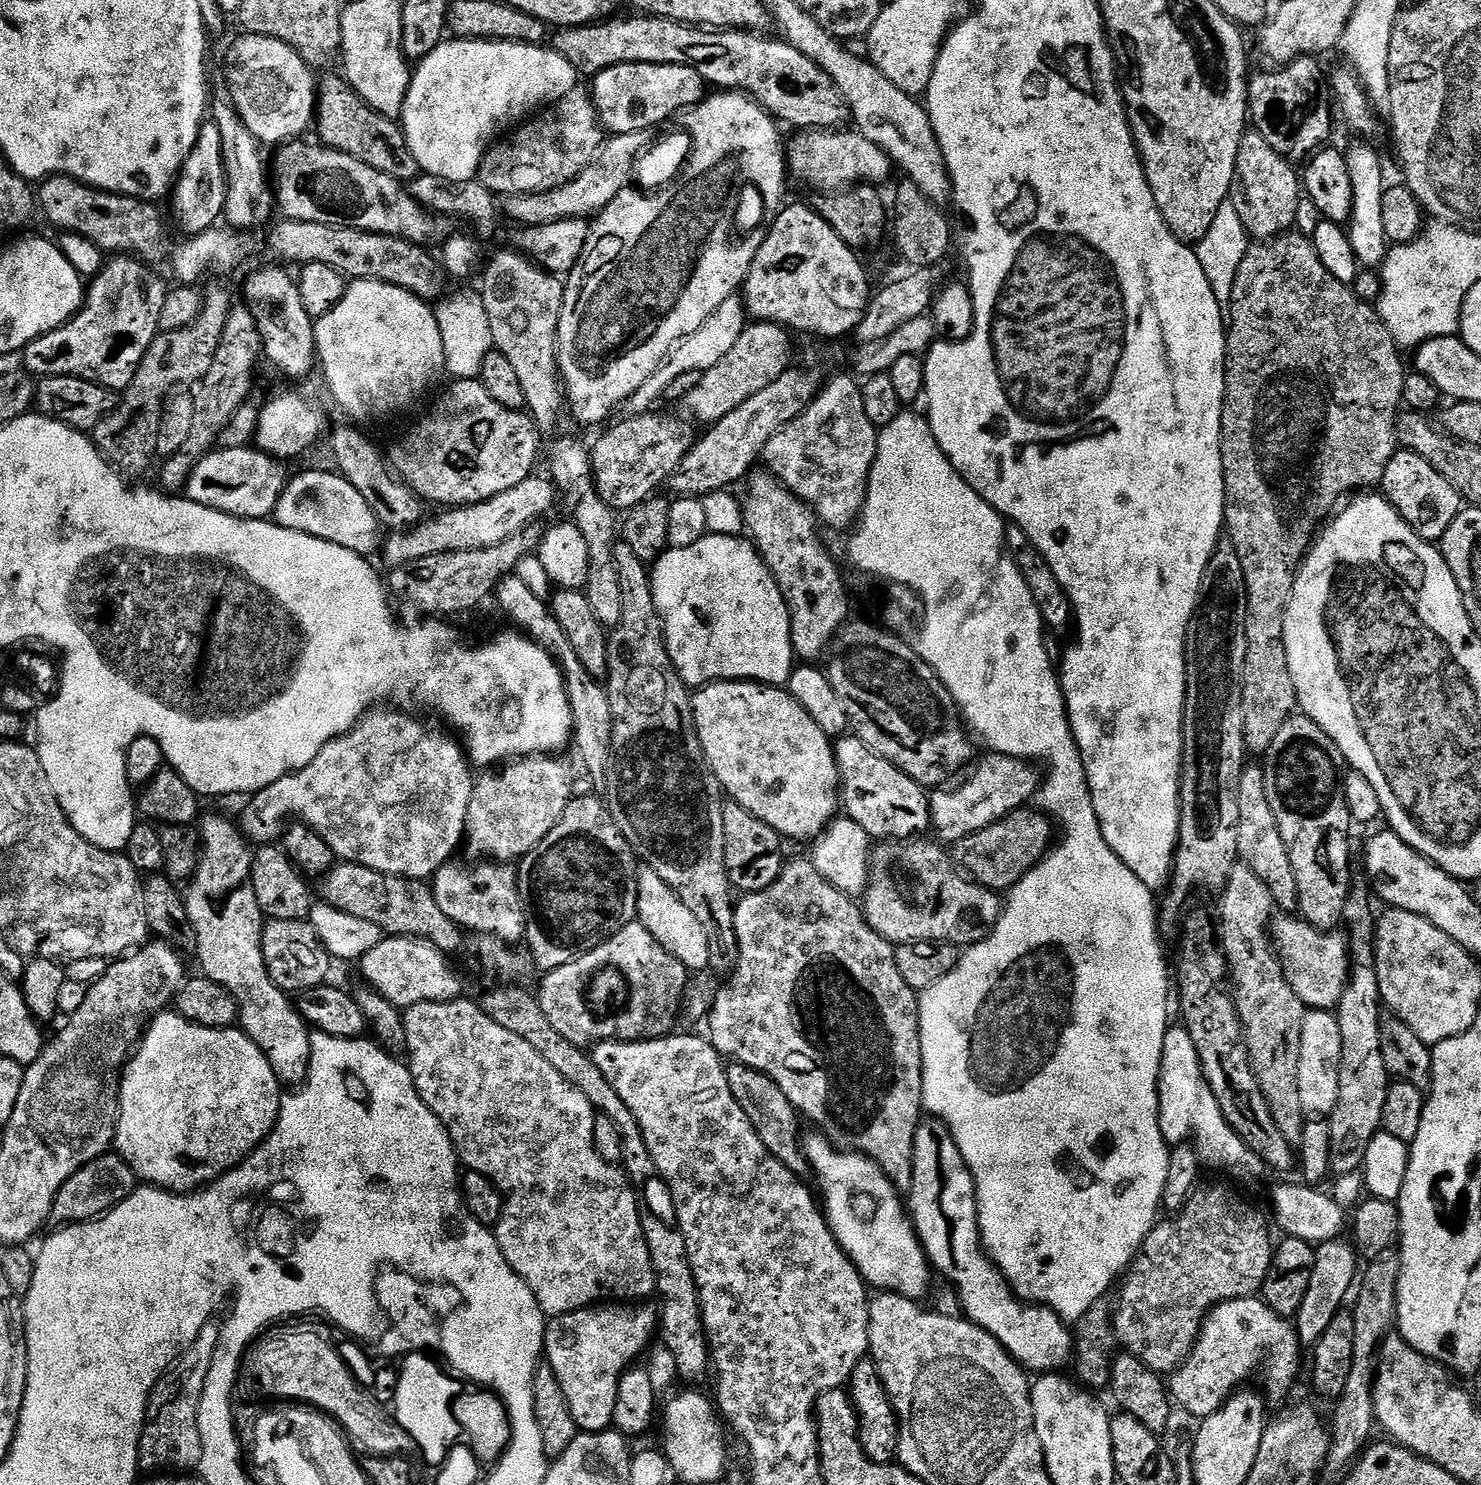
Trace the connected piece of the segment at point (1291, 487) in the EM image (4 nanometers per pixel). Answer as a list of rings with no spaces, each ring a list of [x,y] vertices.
[[[1289,230],[1272,240],[1252,242],[1242,259],[1234,279],[1230,327],[1227,329],[1228,347],[1224,349],[1224,405],[1220,427],[1220,453],[1224,467],[1224,523],[1227,539],[1231,540],[1242,562],[1242,574],[1246,578],[1248,592],[1260,592],[1268,600],[1280,600],[1284,596],[1284,584],[1292,584],[1296,570],[1304,561],[1304,555],[1312,546],[1318,529],[1333,515],[1332,507],[1347,492],[1372,490],[1380,485],[1386,474],[1390,458],[1398,450],[1396,443],[1396,417],[1402,408],[1402,386],[1406,375],[1402,350],[1394,342],[1390,330],[1382,322],[1379,311],[1371,303],[1360,300],[1349,285],[1343,284],[1319,261],[1311,239],[1297,230]]]

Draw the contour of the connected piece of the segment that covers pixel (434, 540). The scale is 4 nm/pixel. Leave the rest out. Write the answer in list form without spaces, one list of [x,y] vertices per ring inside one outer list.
[[[533,474],[527,476],[518,486],[511,490],[502,490],[502,494],[494,494],[494,498],[483,500],[477,504],[452,506],[441,516],[429,515],[415,524],[413,528],[396,530],[392,536],[383,541],[382,553],[389,569],[414,562],[418,558],[430,558],[430,554],[443,552],[469,552],[482,550],[490,546],[498,546],[498,542],[506,542],[514,534],[524,528],[533,527],[556,504],[558,489],[547,475]]]

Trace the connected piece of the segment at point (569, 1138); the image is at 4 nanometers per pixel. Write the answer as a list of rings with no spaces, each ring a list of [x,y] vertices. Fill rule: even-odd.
[[[467,998],[458,1000],[439,1000],[438,1002],[422,1002],[404,1012],[404,1025],[406,1026],[406,1042],[408,1051],[406,1053],[406,1063],[409,1072],[412,1073],[412,1081],[416,1087],[416,1092],[426,1102],[428,1109],[436,1115],[438,1122],[448,1131],[448,1136],[456,1147],[456,1154],[459,1163],[467,1171],[477,1172],[490,1182],[504,1196],[504,1209],[500,1215],[500,1221],[494,1226],[494,1235],[506,1262],[530,1286],[530,1294],[538,1302],[540,1309],[544,1311],[545,1317],[561,1316],[577,1312],[580,1308],[591,1308],[597,1304],[605,1302],[644,1302],[656,1291],[656,1275],[654,1266],[650,1262],[650,1250],[646,1246],[646,1238],[642,1234],[642,1207],[636,1201],[637,1189],[631,1180],[624,1174],[623,1167],[615,1164],[607,1164],[598,1154],[594,1146],[594,1122],[598,1115],[592,1103],[582,1094],[582,1090],[575,1088],[530,1042],[523,1038],[518,1038],[518,1034],[513,1034],[511,1030],[506,1030],[503,1026],[498,1026],[494,1018],[490,1018],[484,1013],[483,1007]]]

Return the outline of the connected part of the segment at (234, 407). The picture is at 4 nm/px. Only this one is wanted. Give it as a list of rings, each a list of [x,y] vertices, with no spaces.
[[[247,306],[233,307],[230,318],[226,322],[226,330],[223,331],[218,354],[210,370],[195,389],[197,392],[194,392],[194,423],[190,429],[190,435],[173,456],[163,461],[164,469],[160,472],[159,484],[163,491],[169,494],[180,494],[187,489],[188,479],[194,466],[198,466],[198,462],[202,462],[202,458],[217,447],[222,430],[226,430],[234,414],[244,404],[249,403],[251,396],[248,395],[252,392],[256,363],[261,363],[262,360],[263,346],[260,330],[251,309]]]

